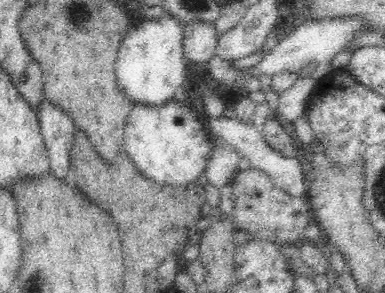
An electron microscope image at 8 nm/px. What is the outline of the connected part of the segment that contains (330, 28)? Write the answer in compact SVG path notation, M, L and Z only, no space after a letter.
M340 17L337 19L321 19L321 21L303 21L297 24L293 30L284 38L278 40L278 44L273 47L265 56L261 58L258 63L251 67L240 69L238 73L238 79L257 79L261 80L261 77L272 78L273 75L279 74L295 74L299 73L306 65L318 61L319 65L313 72L313 78L317 81L321 81L321 78L327 73L332 73L334 67L331 66L331 60L334 55L337 55L341 51L342 47L347 45L351 40L361 35L360 19L358 17Z

